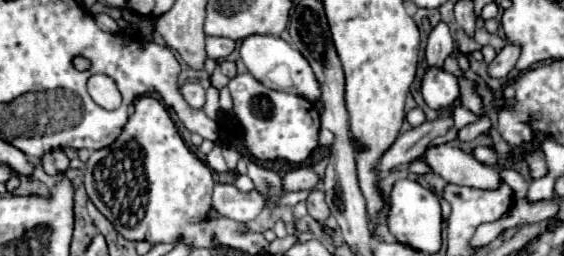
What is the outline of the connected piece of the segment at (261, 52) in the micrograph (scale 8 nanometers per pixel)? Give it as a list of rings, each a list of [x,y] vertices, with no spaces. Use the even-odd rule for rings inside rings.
[[[251,34],[241,40],[239,54],[241,54],[241,60],[247,66],[247,70],[267,88],[301,96],[313,104],[321,102],[321,86],[313,74],[311,64],[299,50],[291,48],[283,38],[273,36],[273,34]]]

